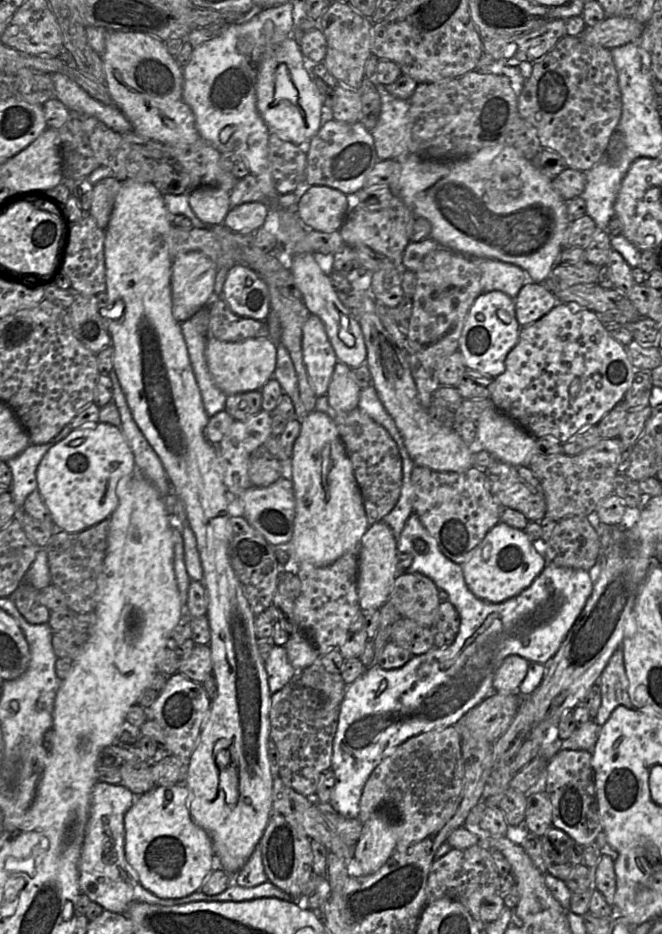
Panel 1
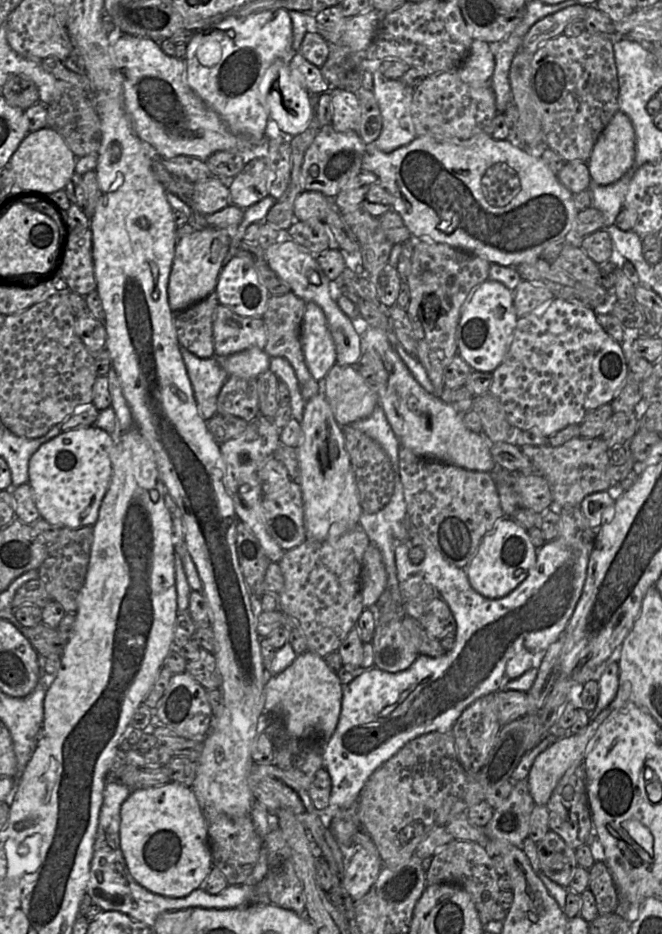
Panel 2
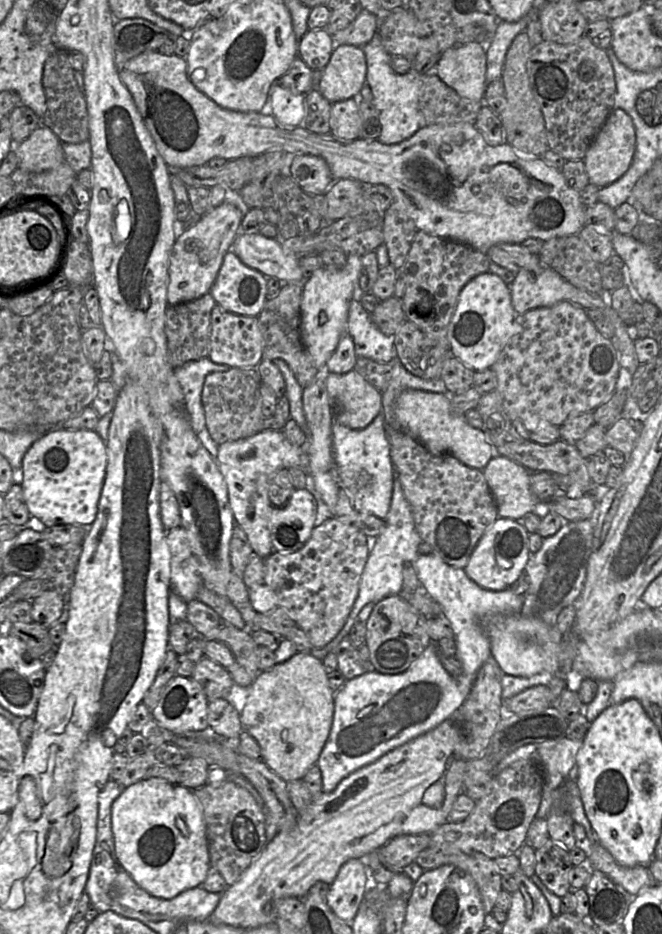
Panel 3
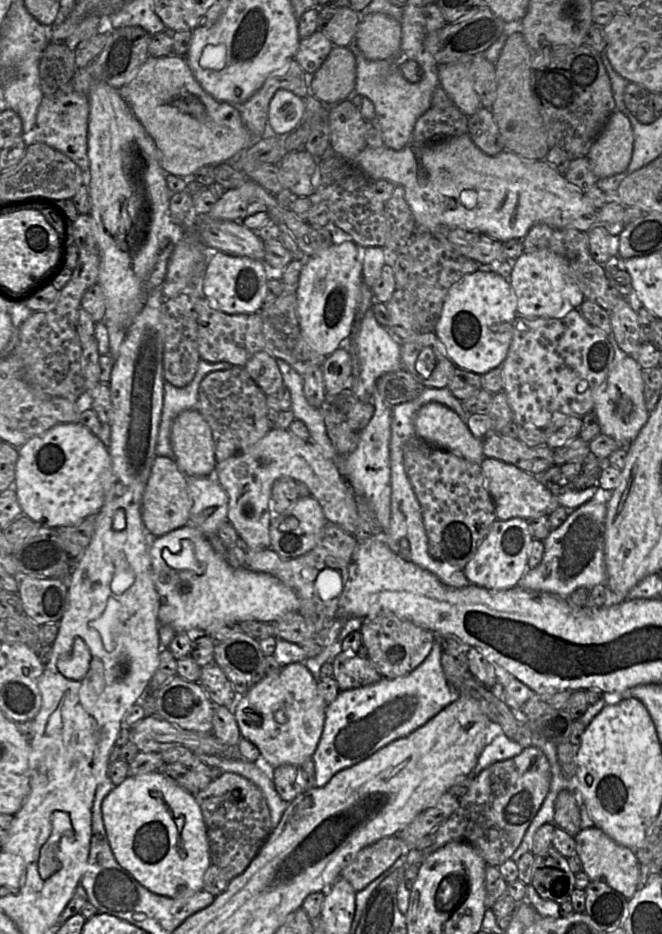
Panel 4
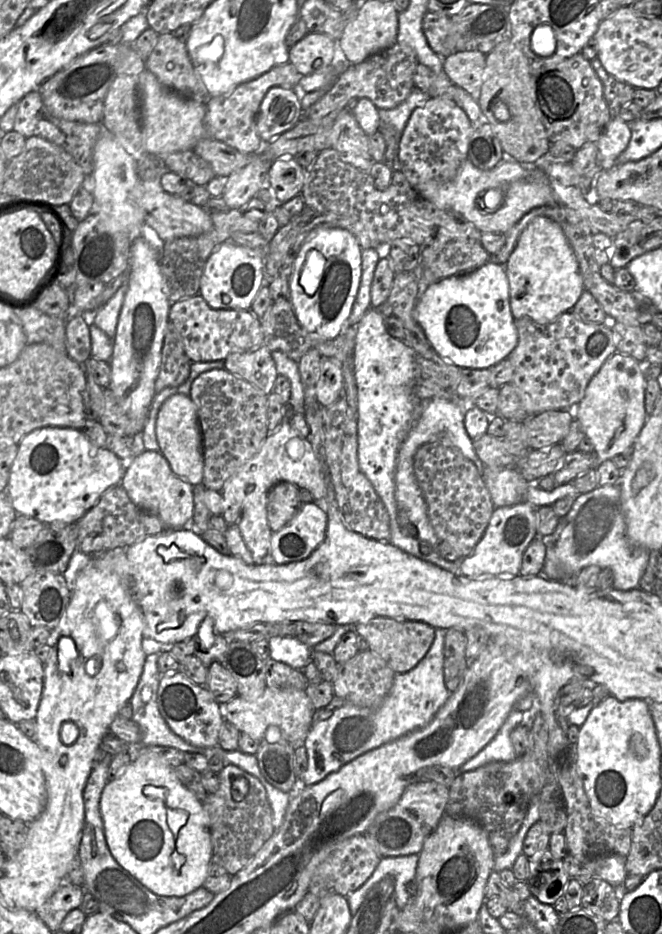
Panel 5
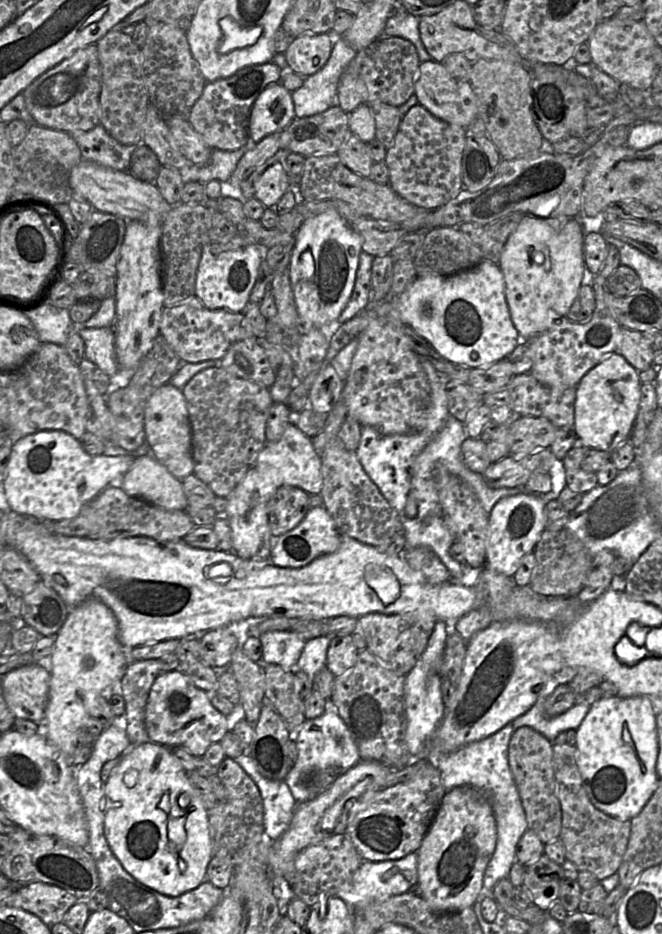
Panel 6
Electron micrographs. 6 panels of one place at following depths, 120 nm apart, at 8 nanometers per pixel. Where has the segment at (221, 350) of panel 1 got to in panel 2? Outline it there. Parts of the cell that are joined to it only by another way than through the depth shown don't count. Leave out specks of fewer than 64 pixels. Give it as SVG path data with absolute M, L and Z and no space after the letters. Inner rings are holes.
M251 347L229 356L217 358L229 376L243 378L258 378L269 370L271 361L271 357L265 350L258 347Z

